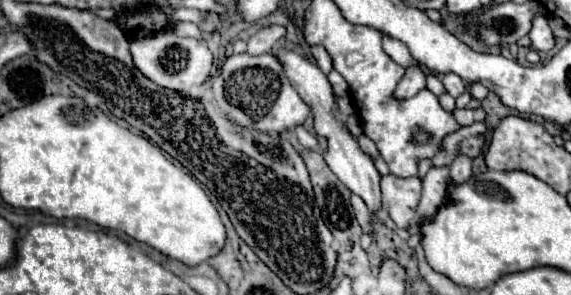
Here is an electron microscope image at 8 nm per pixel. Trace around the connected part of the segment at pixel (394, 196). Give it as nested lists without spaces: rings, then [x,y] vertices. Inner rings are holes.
[[[386,174],[380,180],[380,188],[382,198],[386,200],[390,210],[390,218],[396,222],[398,228],[408,228],[422,194],[420,178],[418,176],[398,178],[394,174]]]

